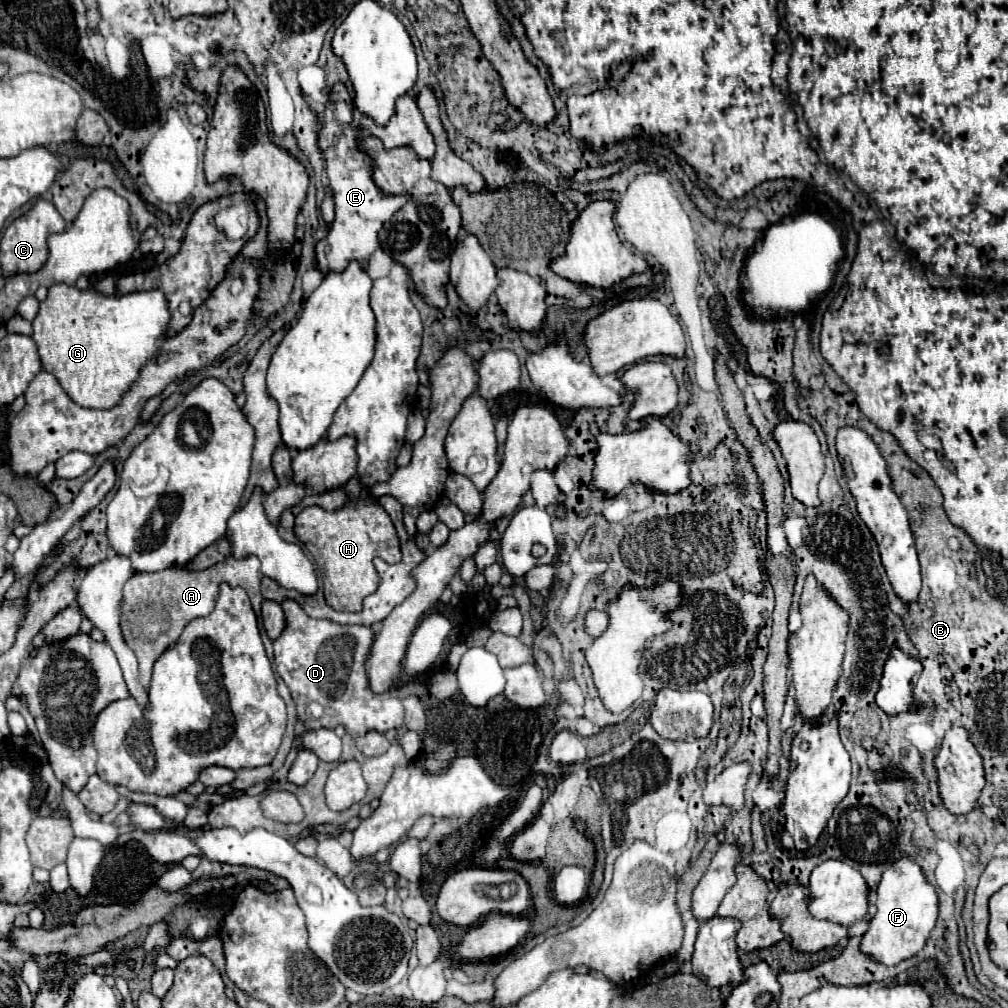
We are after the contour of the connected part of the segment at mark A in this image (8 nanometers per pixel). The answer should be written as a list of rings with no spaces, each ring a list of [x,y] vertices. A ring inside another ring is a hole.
[[[255,555],[245,559],[227,557],[225,561],[209,567],[207,571],[187,571],[183,567],[171,567],[167,571],[157,573],[135,573],[123,587],[123,603],[121,603],[121,633],[125,643],[133,649],[139,661],[139,681],[145,689],[151,683],[153,663],[163,655],[163,651],[177,643],[185,625],[197,617],[205,617],[213,611],[215,597],[219,593],[219,583],[229,583],[231,587],[243,587],[257,611],[258,626],[266,654],[271,661],[274,659],[273,641],[269,639],[263,627],[259,609],[261,609],[261,573],[259,559]],[[163,609],[167,611],[167,623],[163,623]]]

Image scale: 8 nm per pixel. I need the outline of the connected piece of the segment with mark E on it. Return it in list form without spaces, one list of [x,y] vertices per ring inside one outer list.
[[[335,83],[329,93],[329,105],[317,107],[315,101],[303,93],[303,99],[311,107],[311,111],[319,119],[319,149],[325,157],[325,173],[329,179],[329,187],[333,191],[335,199],[335,221],[331,223],[331,229],[327,237],[317,243],[315,253],[317,253],[317,267],[323,275],[327,273],[341,273],[347,269],[349,261],[359,261],[363,267],[367,267],[369,255],[379,247],[377,233],[383,227],[385,221],[391,219],[395,211],[399,211],[407,203],[407,195],[385,195],[381,193],[373,179],[371,179],[371,159],[359,151],[359,129],[351,129],[351,95],[345,89],[343,83]]]

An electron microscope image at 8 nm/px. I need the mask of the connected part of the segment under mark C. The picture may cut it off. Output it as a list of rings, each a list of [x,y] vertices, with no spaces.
[[[39,199],[29,213],[15,219],[3,233],[3,239],[1,239],[1,273],[3,273],[3,277],[39,271],[49,255],[47,237],[51,233],[61,233],[63,229],[65,229],[65,221],[59,215],[59,211],[55,211],[53,203]]]

